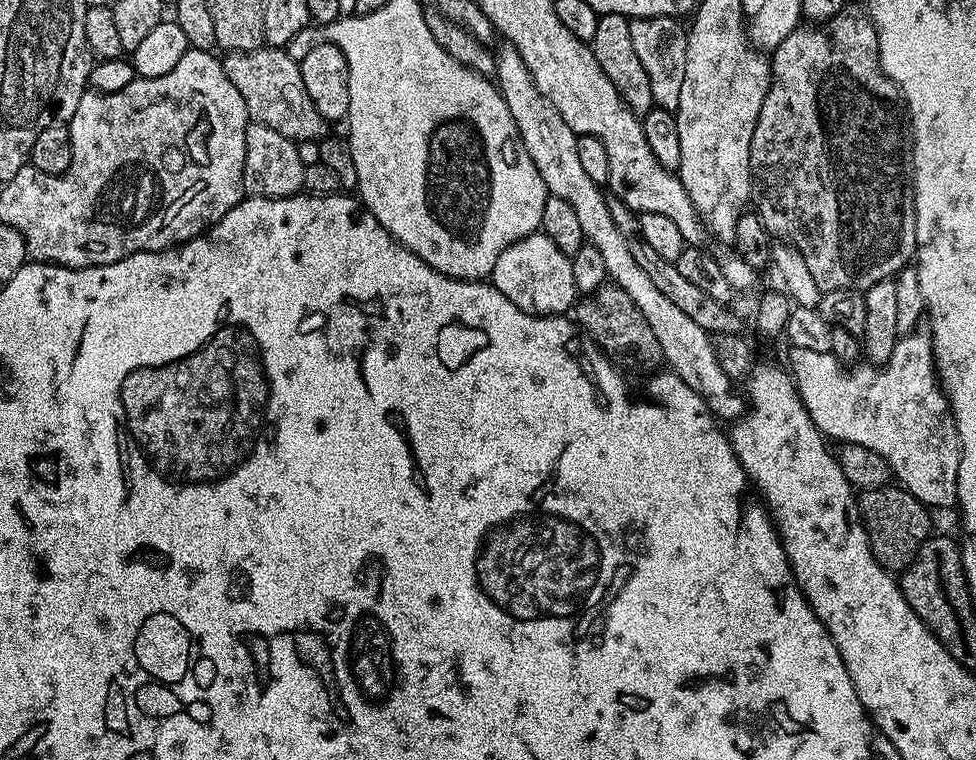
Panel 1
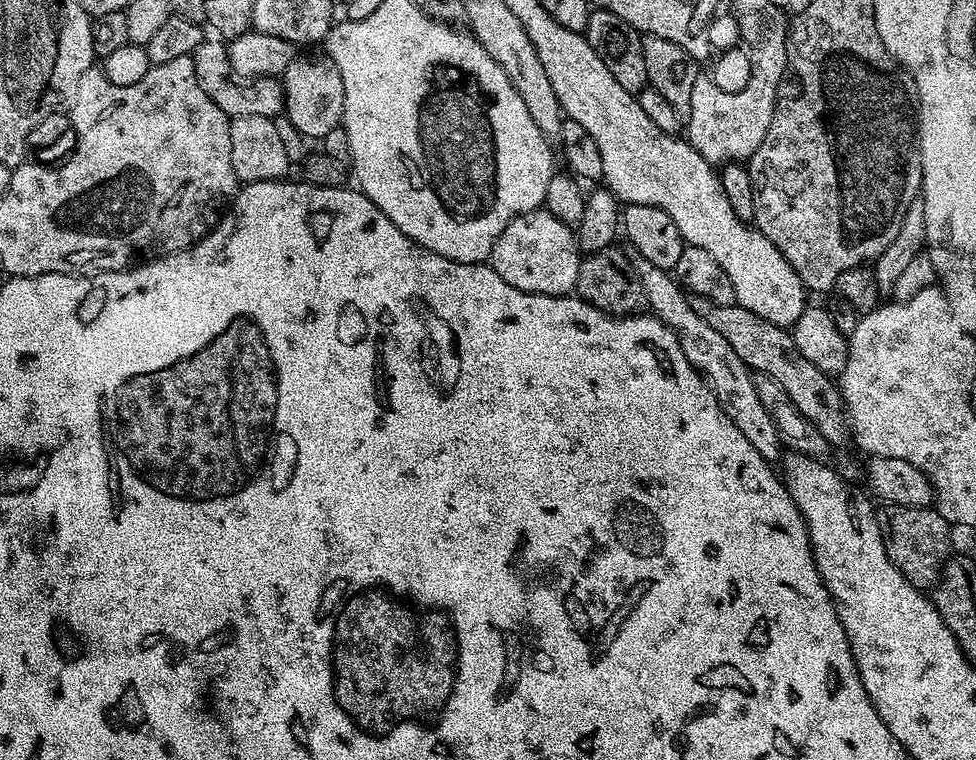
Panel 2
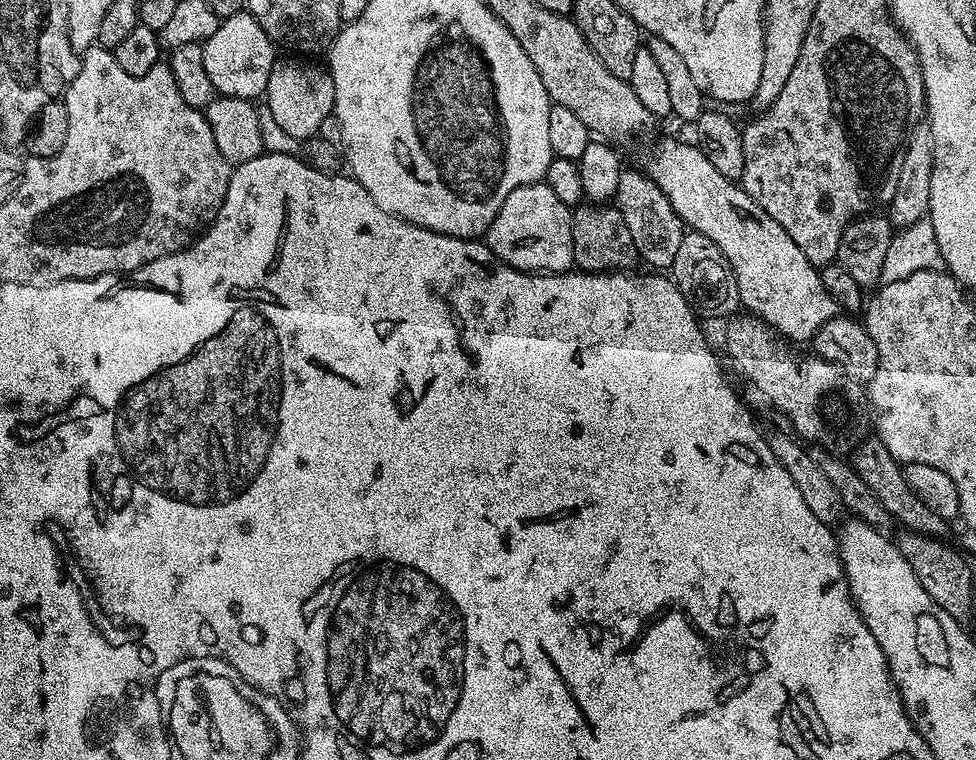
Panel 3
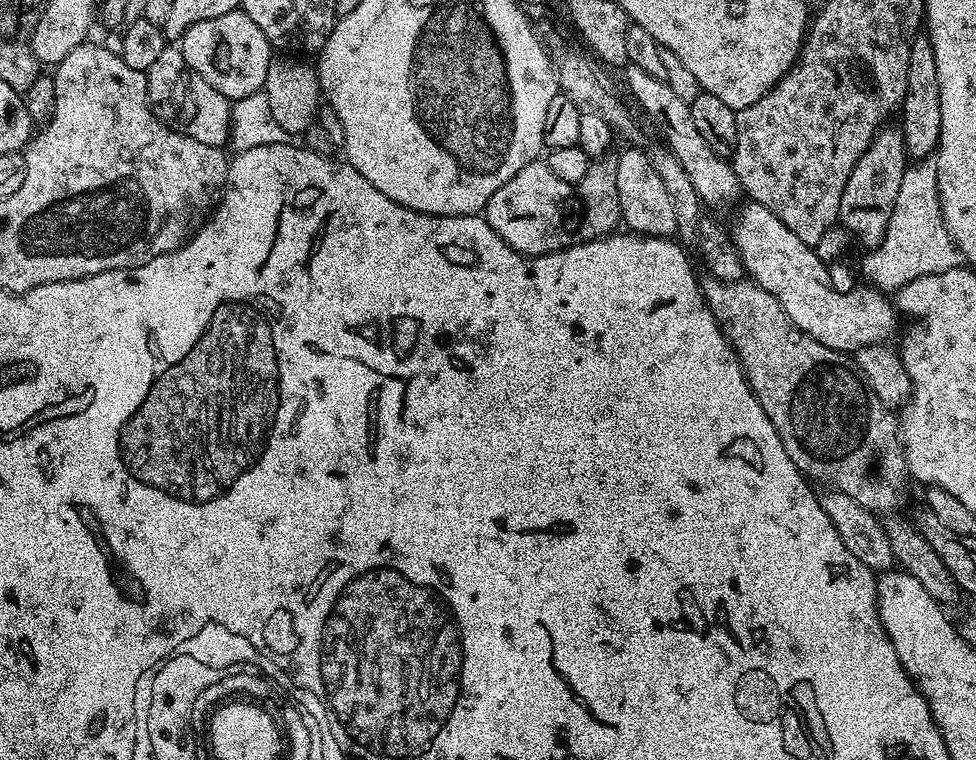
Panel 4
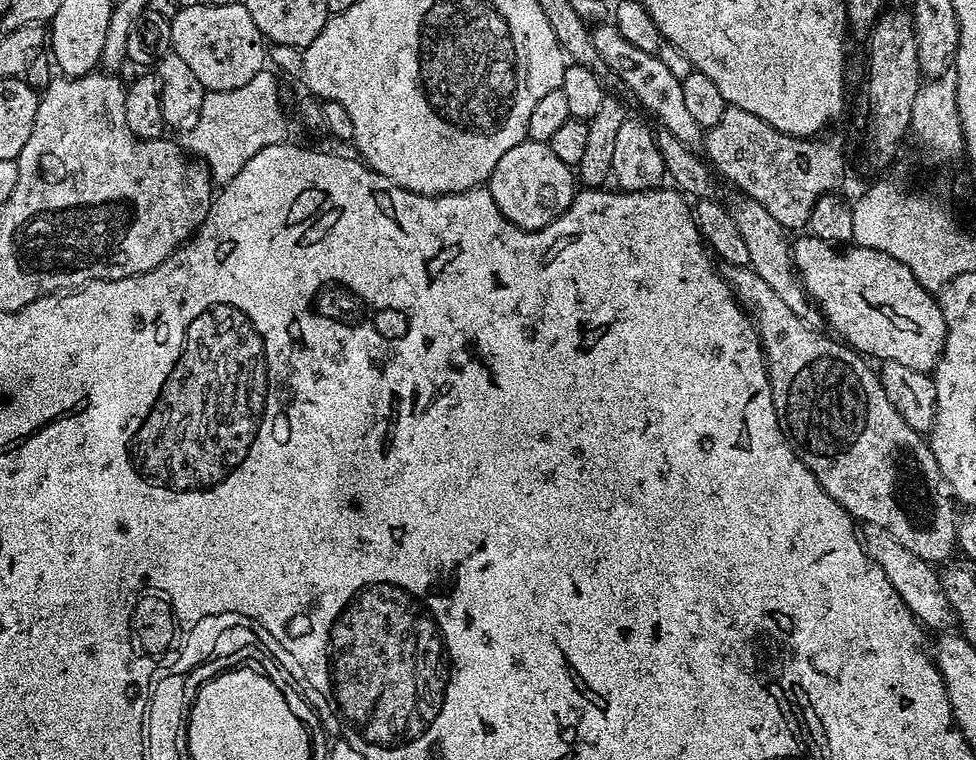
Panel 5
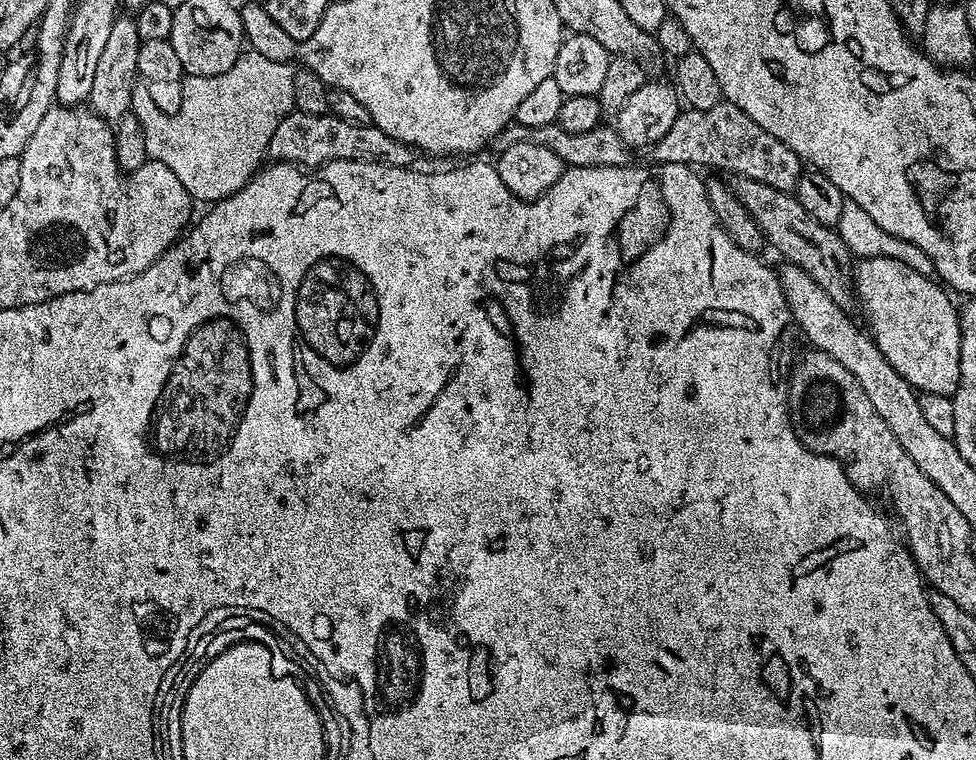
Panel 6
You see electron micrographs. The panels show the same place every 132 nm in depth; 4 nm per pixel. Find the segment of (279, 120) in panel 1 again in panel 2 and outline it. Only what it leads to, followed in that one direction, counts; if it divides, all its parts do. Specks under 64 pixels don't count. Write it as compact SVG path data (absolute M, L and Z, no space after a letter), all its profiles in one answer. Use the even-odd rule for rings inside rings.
M206 38L192 52L194 74L210 94L212 101L227 116L271 116L273 118L284 112L284 85L275 76L256 76L252 79L241 79L232 71L228 58L229 45L220 38ZM216 39L216 40L212 40Z

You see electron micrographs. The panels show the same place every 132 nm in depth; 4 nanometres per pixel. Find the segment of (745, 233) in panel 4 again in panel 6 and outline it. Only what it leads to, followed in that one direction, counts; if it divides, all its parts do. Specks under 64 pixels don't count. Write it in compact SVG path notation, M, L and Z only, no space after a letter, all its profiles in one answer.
M894 258L860 260L852 273L852 283L858 308L860 304L864 311L863 323L886 362L890 362L917 393L951 397L960 381L960 313L957 305L952 305L953 297L932 276L918 274L918 270L910 270L910 266Z

